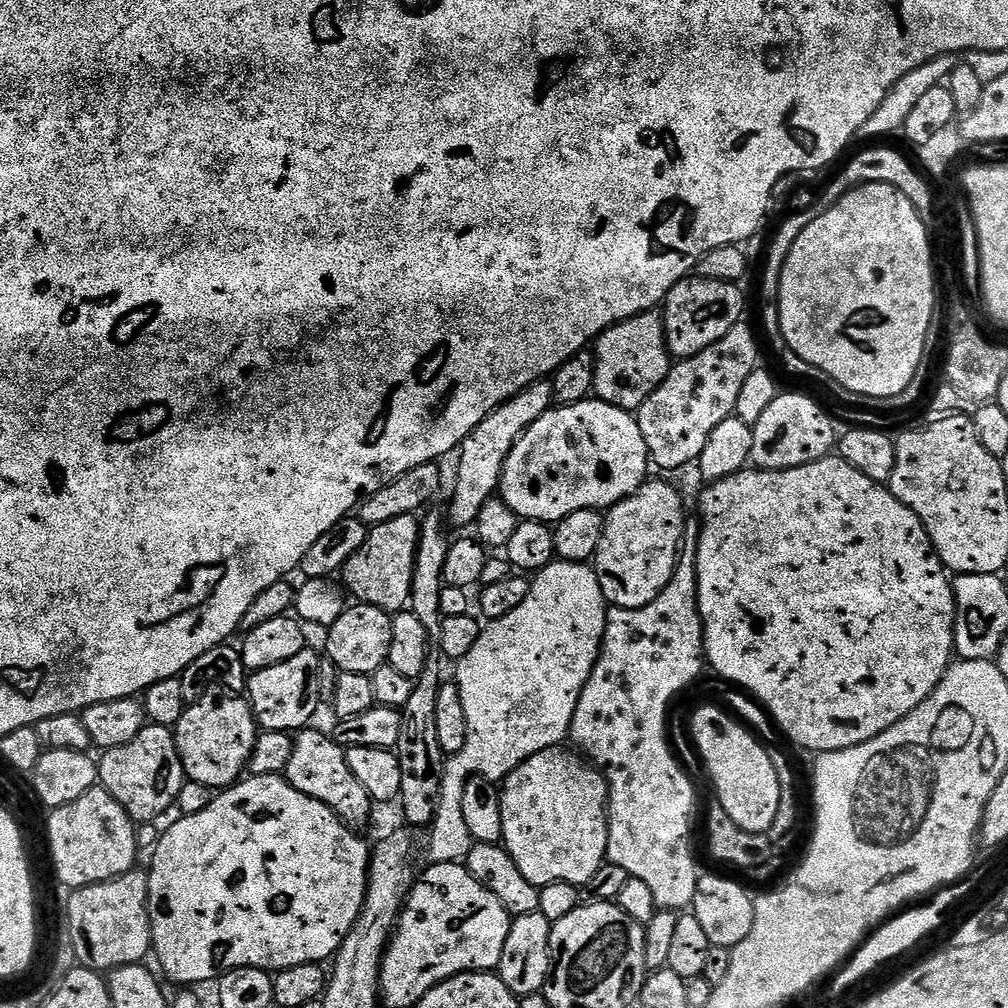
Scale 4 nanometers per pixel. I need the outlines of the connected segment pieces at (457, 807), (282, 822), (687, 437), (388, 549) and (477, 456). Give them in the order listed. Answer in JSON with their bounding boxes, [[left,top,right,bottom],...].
[[432,558,610,863],[148,775,370,986],[635,322,760,472],[342,515,421,614],[446,379,554,527]]

